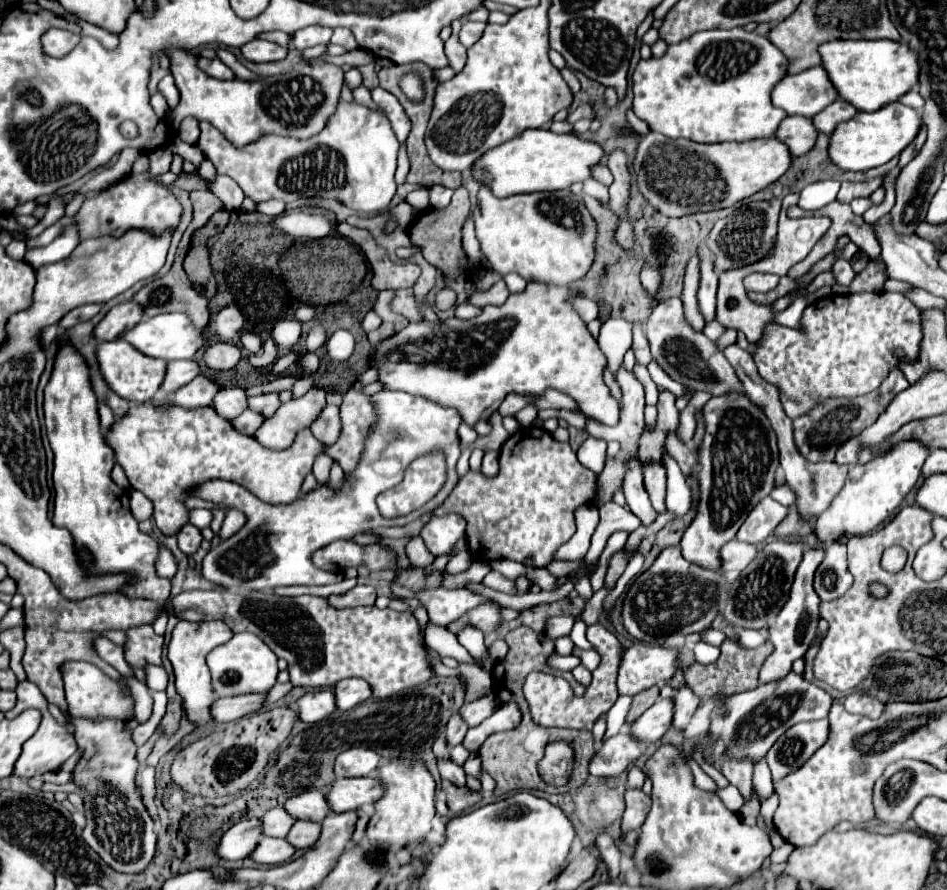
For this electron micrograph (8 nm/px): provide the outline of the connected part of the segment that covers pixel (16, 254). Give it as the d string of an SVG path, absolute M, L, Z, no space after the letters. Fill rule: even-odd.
M13 240L9 246L7 246L7 254L13 258L13 260L21 260L25 256L25 242L23 240Z

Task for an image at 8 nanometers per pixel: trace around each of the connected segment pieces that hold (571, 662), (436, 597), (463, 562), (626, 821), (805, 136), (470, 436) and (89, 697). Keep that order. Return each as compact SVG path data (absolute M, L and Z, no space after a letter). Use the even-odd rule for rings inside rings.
M553 656L551 658L551 664L557 668L557 670L573 670L575 666L581 664L581 660L577 656Z
M445 586L425 588L417 594L417 598L429 612L429 620L439 626L447 626L447 624L455 622L459 616L463 616L467 610L487 602L487 598L473 594L465 588L449 590Z
M466 550L453 556L445 567L445 571L450 574L457 574L466 571L470 565L470 553Z
M627 790L625 802L627 802L627 808L625 808L625 814L621 820L621 838L619 840L623 840L623 836L631 830L639 830L641 822L645 822L645 816L651 808L651 798L643 790Z
M787 116L777 130L777 138L789 146L793 156L809 152L815 146L817 136L819 132L813 128L813 120L805 116Z
M464 422L458 428L458 436L462 445L469 445L478 437L476 431Z
M65 662L61 666L65 690L67 690L67 706L75 718L89 720L131 720L135 716L135 698L129 690L127 678L121 676L113 680L87 662Z

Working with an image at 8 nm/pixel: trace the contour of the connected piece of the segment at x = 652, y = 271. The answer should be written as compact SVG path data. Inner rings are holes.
M643 266L643 270L641 270L641 286L645 288L645 294L655 298L659 288L661 288L661 272L657 268L653 268L653 266L651 268Z

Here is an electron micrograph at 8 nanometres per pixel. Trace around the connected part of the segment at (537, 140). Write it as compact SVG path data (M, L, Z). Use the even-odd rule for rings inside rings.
M545 128L525 130L519 138L513 138L473 164L473 176L481 184L489 184L493 194L499 198L519 192L543 192L543 190L565 190L575 182L593 178L591 168L601 162L603 148L597 142L585 140L579 134L555 134Z

